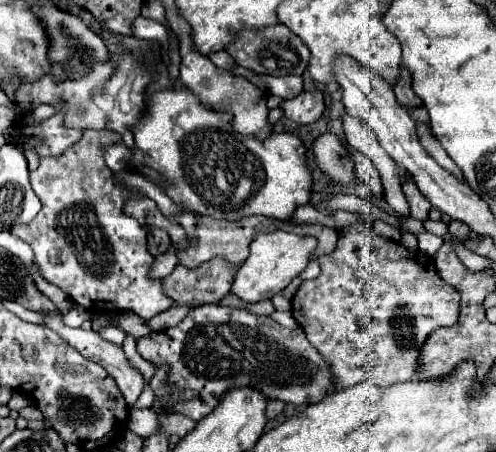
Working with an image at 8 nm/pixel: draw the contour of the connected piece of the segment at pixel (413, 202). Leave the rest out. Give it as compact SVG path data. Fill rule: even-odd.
M403 179L403 193L405 193L405 199L409 203L409 217L415 217L419 221L427 219L427 213L431 209L429 201L419 193L419 189L415 187L415 183L411 179Z

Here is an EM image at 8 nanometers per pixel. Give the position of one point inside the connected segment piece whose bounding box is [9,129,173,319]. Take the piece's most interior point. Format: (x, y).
(83, 242)

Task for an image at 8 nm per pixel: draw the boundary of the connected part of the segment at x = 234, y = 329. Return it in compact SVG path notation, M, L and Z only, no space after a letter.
M203 305L191 309L179 325L141 337L137 341L137 353L143 359L167 369L165 381L173 391L191 389L197 393L195 399L177 401L171 409L173 413L177 411L193 421L207 415L229 387L257 385L269 399L303 405L321 401L331 385L329 365L307 341L301 327L291 331L269 317L259 317L245 309L223 305Z

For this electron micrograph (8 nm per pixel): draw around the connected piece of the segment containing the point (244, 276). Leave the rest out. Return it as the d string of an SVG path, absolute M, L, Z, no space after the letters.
M275 229L275 233L259 233L259 237L251 241L251 257L247 257L247 261L243 261L243 265L235 273L231 293L249 303L271 299L309 265L311 249L315 249L315 241L311 241L311 237L299 237L281 229Z

